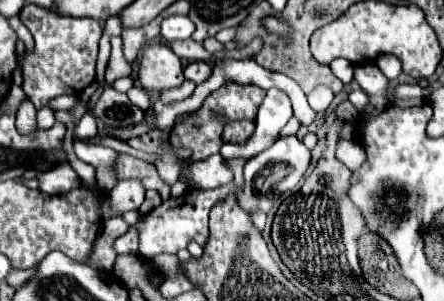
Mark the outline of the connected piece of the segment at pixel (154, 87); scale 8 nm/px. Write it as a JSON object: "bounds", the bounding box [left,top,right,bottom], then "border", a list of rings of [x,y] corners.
{"bounds":[137,42,183,92],"border":[[[151,42],[143,48],[137,86],[149,92],[161,92],[181,86],[183,80],[183,64],[165,42]]]}

